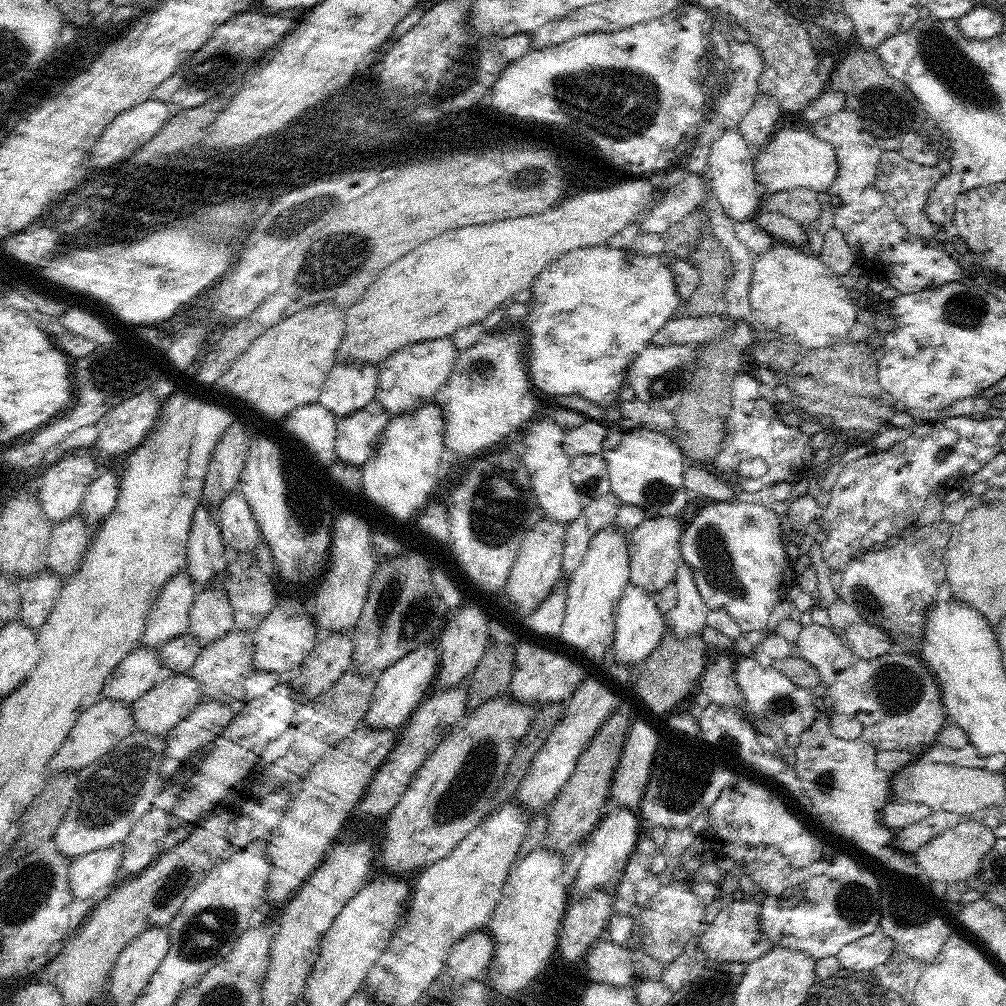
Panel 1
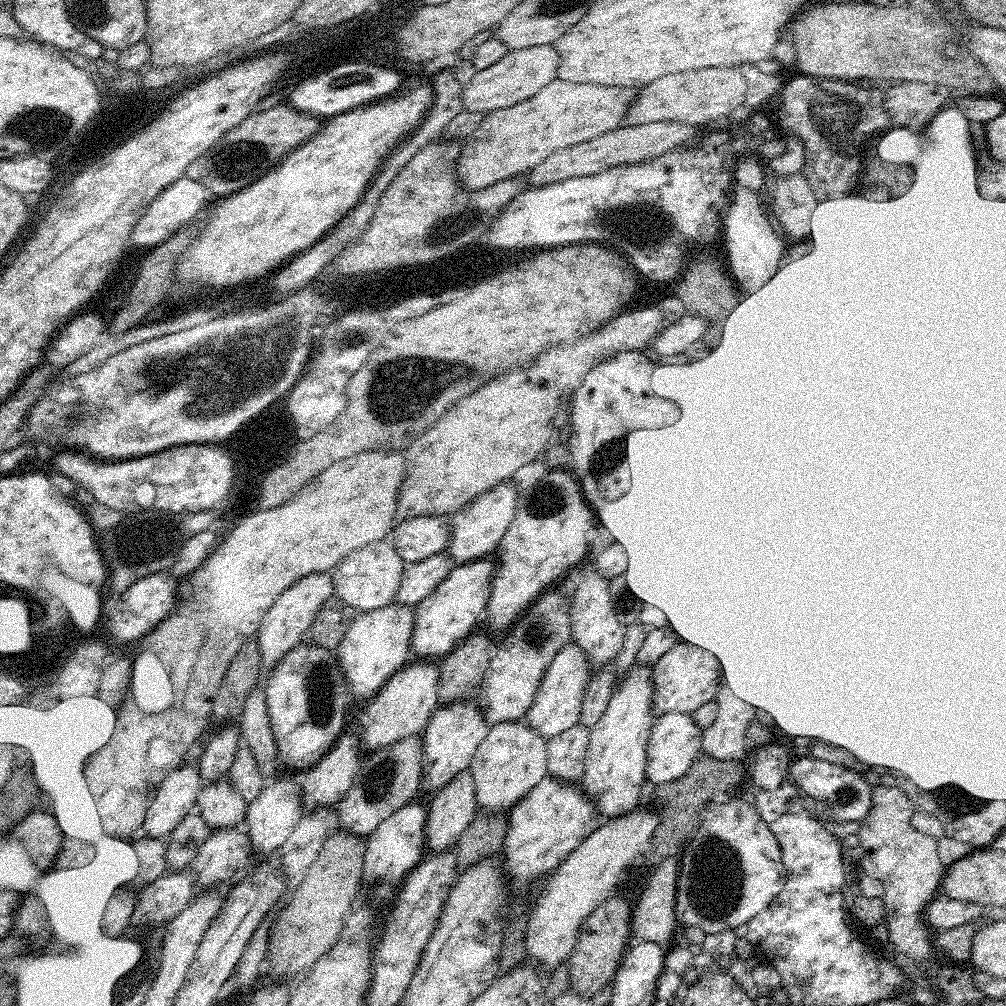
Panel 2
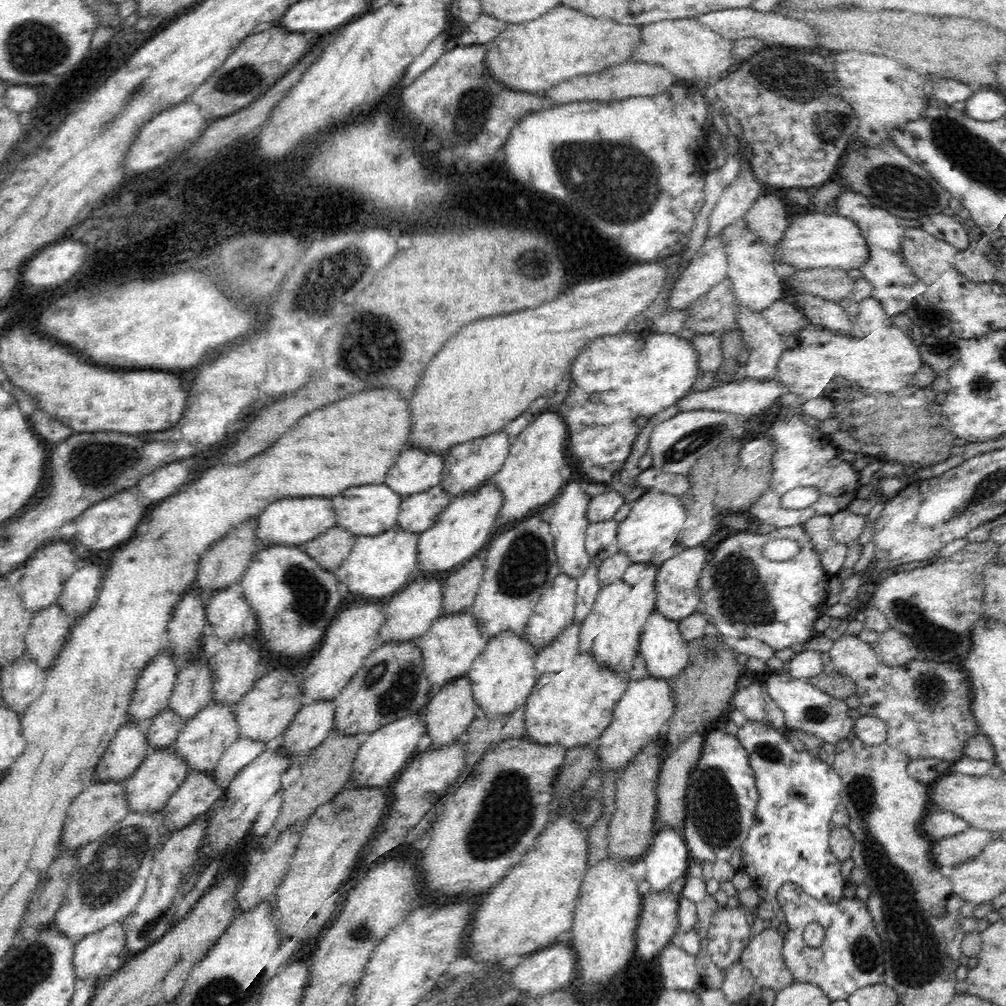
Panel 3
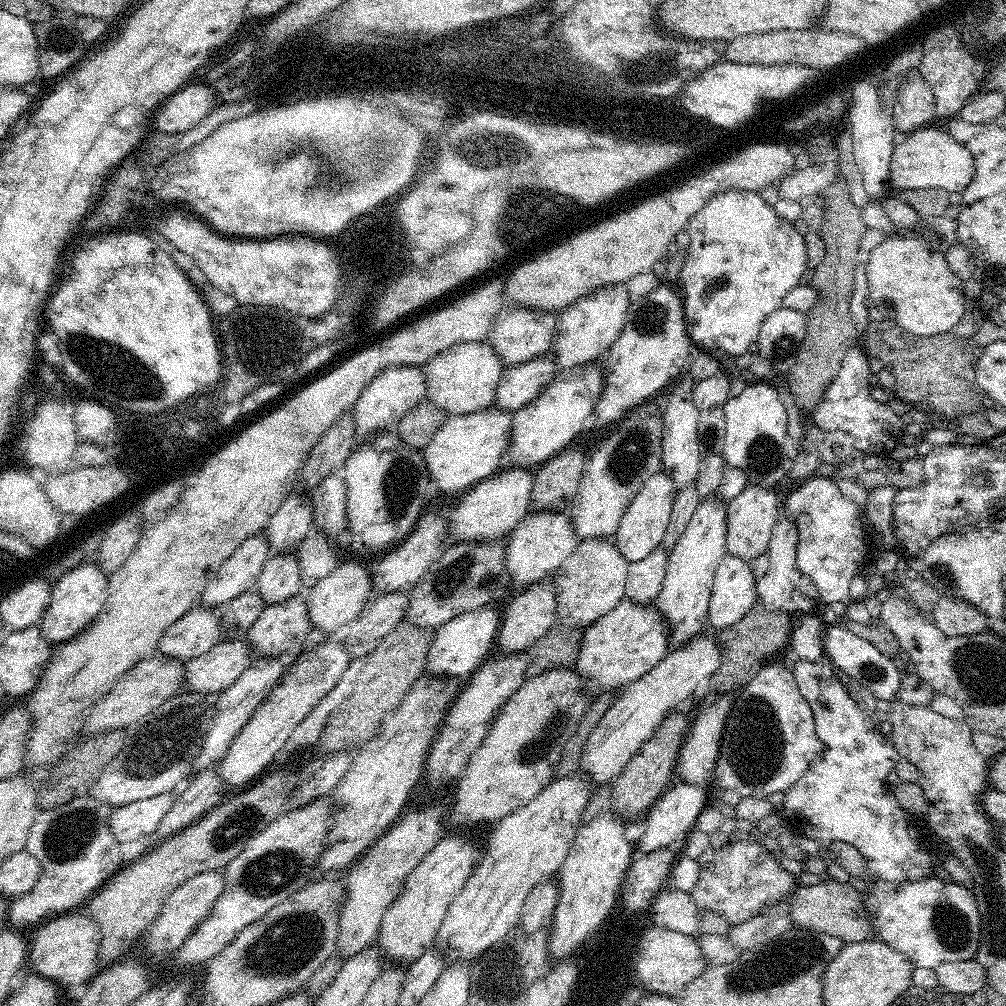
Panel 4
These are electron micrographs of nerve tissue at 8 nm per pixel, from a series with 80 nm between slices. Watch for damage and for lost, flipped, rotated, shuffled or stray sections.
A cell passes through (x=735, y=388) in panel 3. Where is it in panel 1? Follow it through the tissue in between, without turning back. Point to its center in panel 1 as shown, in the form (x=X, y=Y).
(x=685, y=331)

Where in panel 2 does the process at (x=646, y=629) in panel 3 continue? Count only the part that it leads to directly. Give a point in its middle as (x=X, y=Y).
(x=675, y=743)

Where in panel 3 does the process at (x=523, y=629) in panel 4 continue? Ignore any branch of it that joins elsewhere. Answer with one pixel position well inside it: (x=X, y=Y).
(x=452, y=711)

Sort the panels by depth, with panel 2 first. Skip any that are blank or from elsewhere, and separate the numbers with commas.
2, 4, 1, 3

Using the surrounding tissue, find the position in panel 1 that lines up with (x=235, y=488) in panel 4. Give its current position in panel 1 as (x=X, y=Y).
(x=138, y=542)

